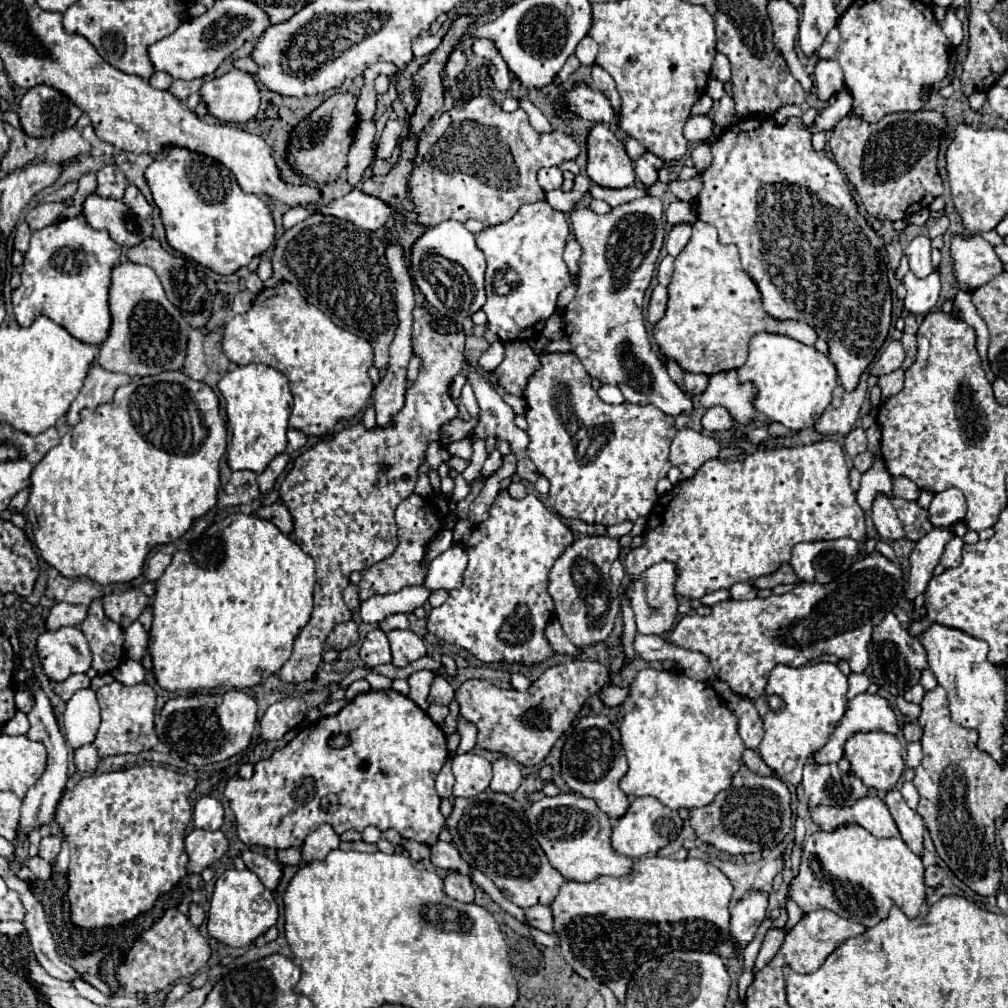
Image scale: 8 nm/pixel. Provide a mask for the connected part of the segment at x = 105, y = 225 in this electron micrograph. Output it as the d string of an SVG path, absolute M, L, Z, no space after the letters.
M89 195L83 203L83 215L93 229L109 231L121 247L135 247L153 233L149 219L133 215L123 201Z

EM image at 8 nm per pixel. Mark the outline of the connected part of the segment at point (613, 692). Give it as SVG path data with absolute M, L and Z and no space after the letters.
M605 685L601 691L599 691L599 699L603 701L603 705L607 707L617 707L625 701L627 697L627 689L623 687L613 687L613 685Z

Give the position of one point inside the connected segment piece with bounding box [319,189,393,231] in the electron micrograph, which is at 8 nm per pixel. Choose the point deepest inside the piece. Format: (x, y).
(368, 212)

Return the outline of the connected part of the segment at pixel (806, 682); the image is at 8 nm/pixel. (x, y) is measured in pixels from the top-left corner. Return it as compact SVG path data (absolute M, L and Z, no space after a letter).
M817 663L817 665L803 665L803 667L789 667L789 665L775 665L773 671L769 673L767 687L759 699L755 699L755 709L759 711L759 717L763 721L765 737L759 745L759 755L763 761L775 771L779 779L785 783L797 787L801 783L801 771L805 765L805 759L821 749L837 723L841 721L843 713L847 708L848 678L839 671L837 665L833 663Z

